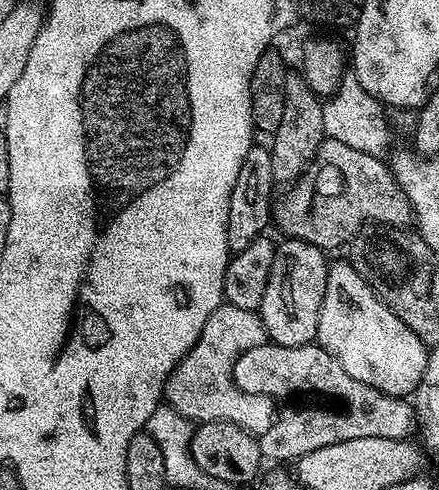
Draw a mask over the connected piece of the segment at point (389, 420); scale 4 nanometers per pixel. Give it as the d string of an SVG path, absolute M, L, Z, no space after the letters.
M377 395L366 407L352 407L346 412L330 413L324 409L300 409L296 413L281 414L273 426L257 438L261 456L270 461L293 462L312 453L343 441L363 437L386 437L387 440L409 438L415 432L418 420L413 404L394 395Z

